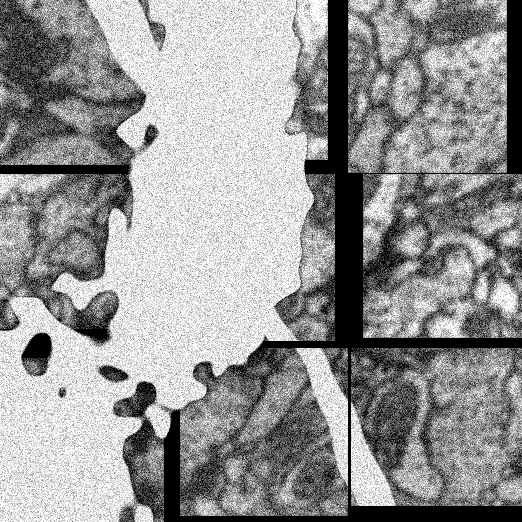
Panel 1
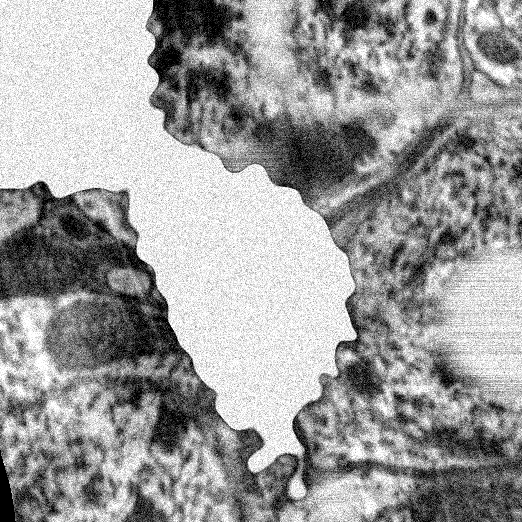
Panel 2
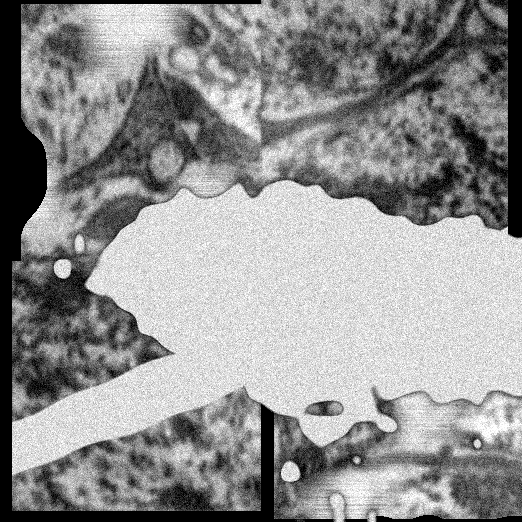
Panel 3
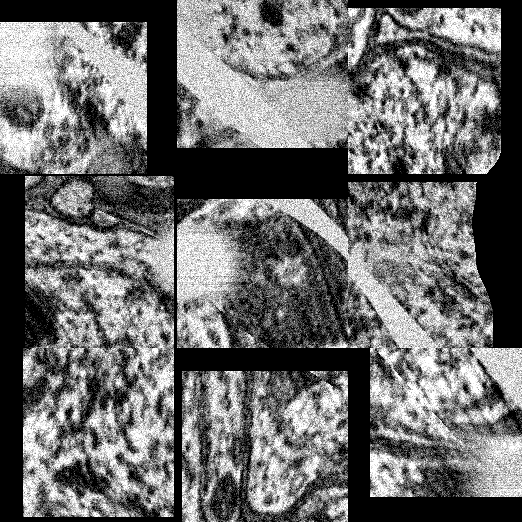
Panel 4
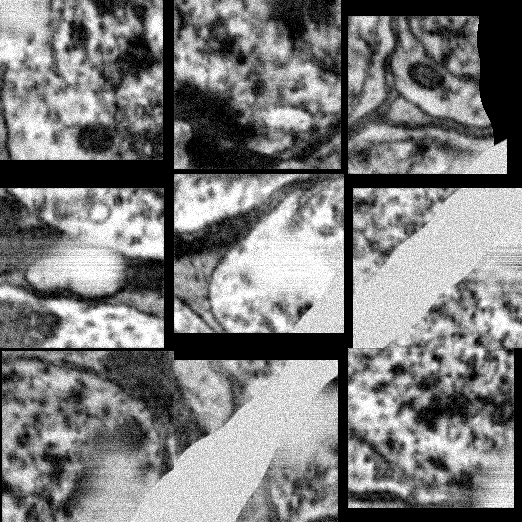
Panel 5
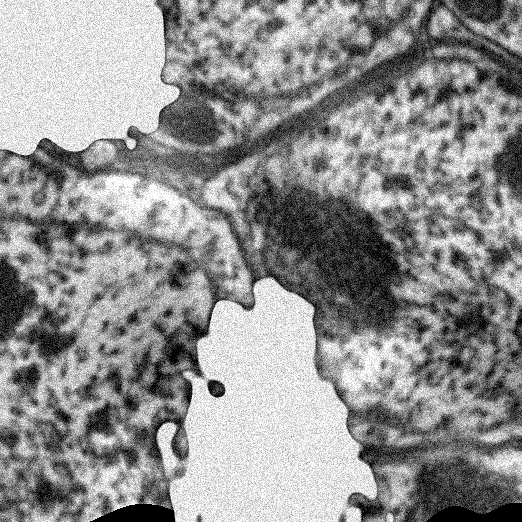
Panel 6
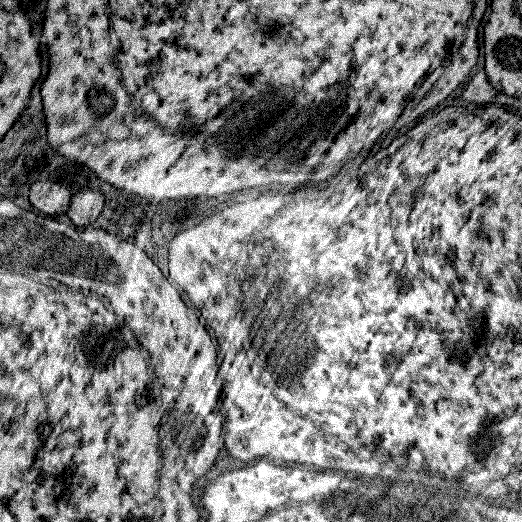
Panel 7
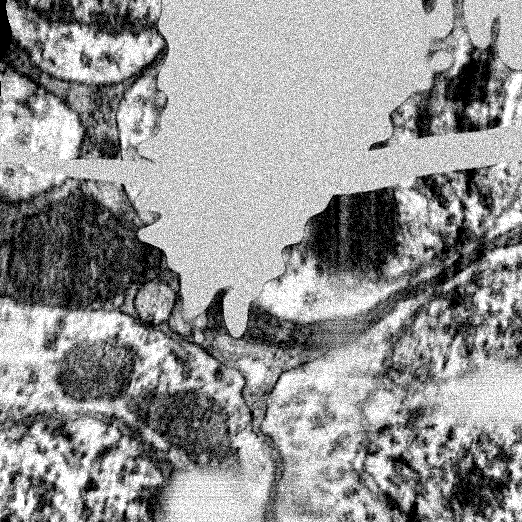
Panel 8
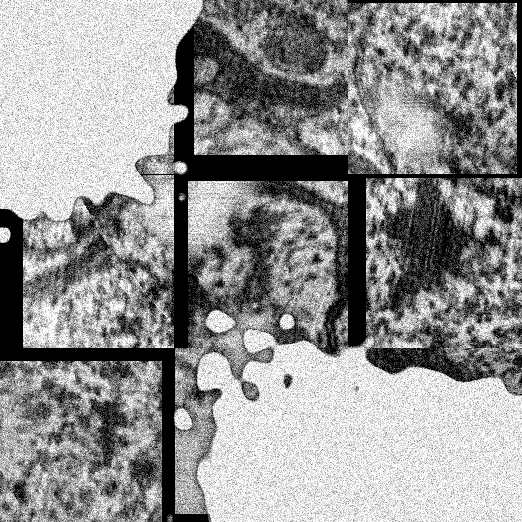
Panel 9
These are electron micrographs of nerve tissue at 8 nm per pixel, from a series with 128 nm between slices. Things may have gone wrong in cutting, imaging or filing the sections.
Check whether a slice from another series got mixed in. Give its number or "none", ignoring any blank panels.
1

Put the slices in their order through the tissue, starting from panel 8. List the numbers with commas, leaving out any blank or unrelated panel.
8, 5, 2, 7, 3, 9, 4, 6

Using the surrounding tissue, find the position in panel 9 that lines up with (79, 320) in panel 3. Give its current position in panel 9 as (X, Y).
(451, 295)

